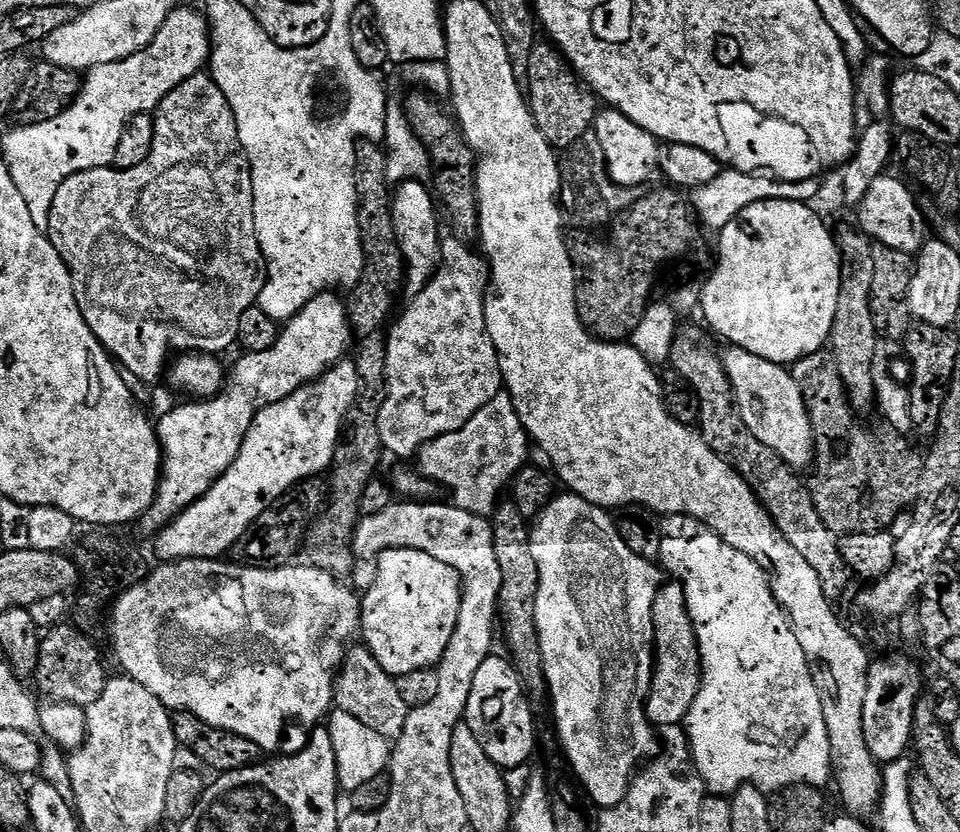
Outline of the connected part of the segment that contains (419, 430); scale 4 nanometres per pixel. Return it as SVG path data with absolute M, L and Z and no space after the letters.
M464 248L446 249L444 265L433 276L431 273L430 279L417 292L420 293L405 306L396 325L387 329L384 345L384 391L375 432L383 451L385 448L396 456L408 456L412 451L413 455L428 441L466 426L486 402L502 392L496 352L484 329L486 284L481 269L480 272L476 269L475 258Z

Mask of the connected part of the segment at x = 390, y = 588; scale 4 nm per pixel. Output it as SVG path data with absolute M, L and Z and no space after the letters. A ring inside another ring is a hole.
M399 548L398 550L386 550L383 554L375 557L376 577L372 580L372 585L368 588L368 593L363 593L362 603L360 606L360 626L358 629L359 635L364 635L364 644L368 647L367 655L382 668L387 676L397 678L402 675L410 674L412 671L422 671L431 669L433 666L440 663L440 658L444 653L452 631L456 626L456 616L460 612L460 597L462 595L461 585L458 583L458 577L452 571L450 566L446 566L442 562L438 562L434 558L430 558L430 554L422 554L418 550L410 550L409 548Z

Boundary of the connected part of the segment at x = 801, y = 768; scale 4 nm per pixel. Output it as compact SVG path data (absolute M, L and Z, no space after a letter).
M670 516L663 521L664 525L658 528L658 548L660 544L660 564L669 572L671 579L682 586L684 591L684 606L688 611L688 617L692 620L692 630L696 634L696 652L698 653L698 663L700 666L700 683L696 689L696 697L693 698L691 706L688 708L688 715L686 717L686 739L690 745L690 764L694 769L695 775L698 777L699 783L703 785L705 789L709 788L711 795L716 798L728 798L735 792L745 786L751 786L760 789L765 794L771 794L780 791L781 788L792 788L796 784L807 784L809 786L821 786L820 784L829 783L830 780L830 749L828 746L827 734L828 731L824 726L824 718L820 715L820 699L816 693L816 687L812 681L812 671L808 669L808 663L806 658L802 654L802 646L798 646L798 638L794 638L792 629L789 628L787 619L782 613L782 609L779 604L776 603L775 598L772 596L772 589L769 588L767 579L760 568L750 558L746 558L744 554L738 554L731 546L726 542L722 542L720 538L704 524L699 524L696 520L692 520L688 516Z

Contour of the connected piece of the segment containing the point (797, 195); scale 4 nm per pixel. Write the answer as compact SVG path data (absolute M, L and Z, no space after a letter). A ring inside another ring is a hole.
M722 170L718 178L712 182L706 182L700 188L691 189L690 208L693 213L708 228L719 230L728 221L734 219L743 208L757 204L759 200L798 200L811 201L811 196L816 192L815 179L811 180L778 180L769 178L764 174L749 174L735 170ZM700 215L700 216L699 216Z

